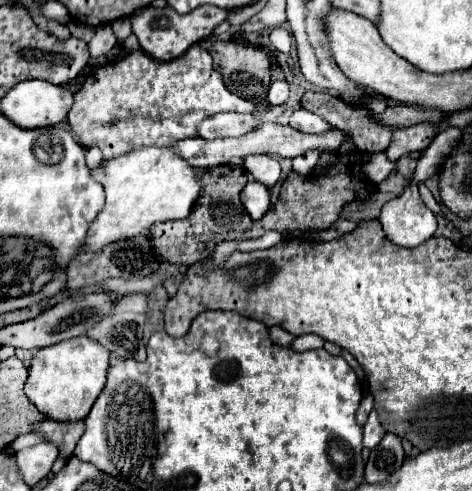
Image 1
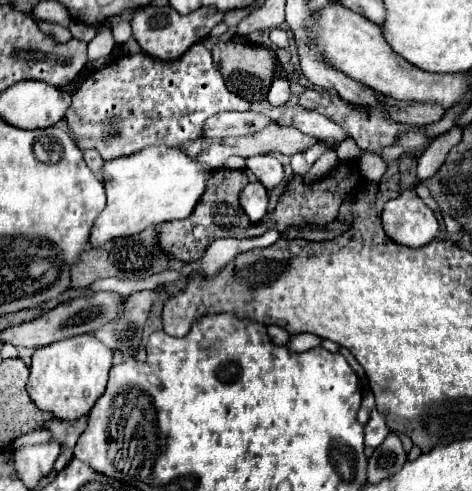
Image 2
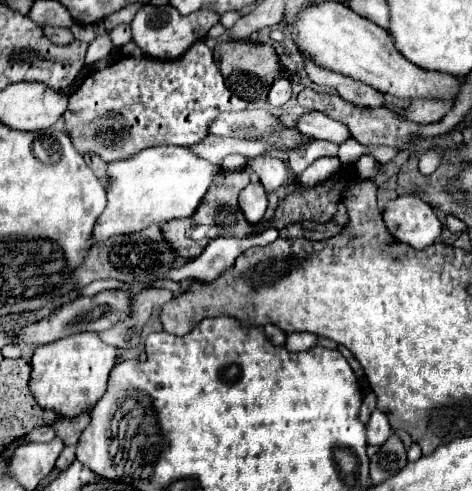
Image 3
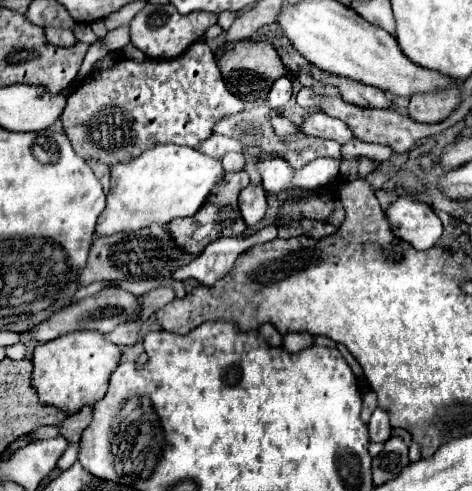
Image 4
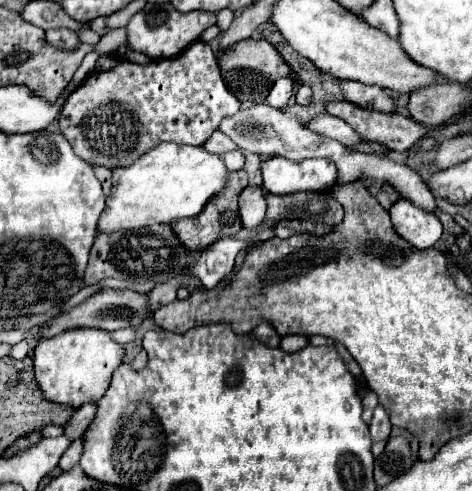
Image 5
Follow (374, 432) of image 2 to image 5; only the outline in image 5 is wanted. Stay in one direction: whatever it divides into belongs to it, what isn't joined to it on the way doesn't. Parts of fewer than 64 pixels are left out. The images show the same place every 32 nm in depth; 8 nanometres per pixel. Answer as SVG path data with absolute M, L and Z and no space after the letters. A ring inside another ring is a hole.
M378 404L376 410L374 410L374 416L372 416L372 422L370 422L370 434L372 434L372 440L378 442L378 440L388 440L390 436L390 420L388 420L388 414L386 410Z

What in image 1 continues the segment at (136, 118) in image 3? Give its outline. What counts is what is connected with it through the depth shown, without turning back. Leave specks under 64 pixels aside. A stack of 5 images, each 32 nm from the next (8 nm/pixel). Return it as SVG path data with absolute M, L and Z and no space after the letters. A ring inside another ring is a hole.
M194 44L192 48L188 48L188 52L170 62L152 60L144 52L134 52L118 62L98 68L92 76L86 78L82 88L74 94L74 104L68 112L68 124L82 148L98 146L102 150L104 160L110 160L126 152L140 150L144 146L174 146L180 140L196 138L196 128L200 126L200 120L228 110L254 112L256 110L254 106L256 104L240 96L234 96L232 92L226 90L220 72L214 70L210 52Z

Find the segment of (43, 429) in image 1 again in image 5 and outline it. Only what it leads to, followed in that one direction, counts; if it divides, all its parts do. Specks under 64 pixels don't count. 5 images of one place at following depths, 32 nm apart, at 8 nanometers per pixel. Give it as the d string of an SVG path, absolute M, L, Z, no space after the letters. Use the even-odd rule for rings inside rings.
M88 402L84 406L80 406L74 416L70 418L68 424L64 424L64 434L70 438L70 440L76 440L76 438L82 438L86 428L90 426L90 422L94 420L96 416L96 402Z

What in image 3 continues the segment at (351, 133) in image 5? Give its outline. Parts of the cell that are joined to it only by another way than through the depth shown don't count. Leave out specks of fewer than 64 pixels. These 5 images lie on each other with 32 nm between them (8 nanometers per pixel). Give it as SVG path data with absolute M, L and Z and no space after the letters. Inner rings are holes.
M322 112L302 114L300 120L298 120L298 130L304 136L330 140L330 142L336 142L336 144L342 144L348 138L352 138L350 132L344 128L344 124L340 124L338 120L332 120L330 116L324 116Z

